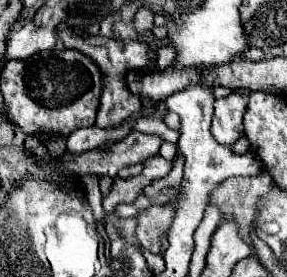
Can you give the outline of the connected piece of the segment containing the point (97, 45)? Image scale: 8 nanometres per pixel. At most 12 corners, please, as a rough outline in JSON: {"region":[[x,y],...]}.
{"region":[[67,23],[57,37],[101,69],[97,125],[111,129],[141,109],[125,83],[155,63],[139,41],[79,37]]}

